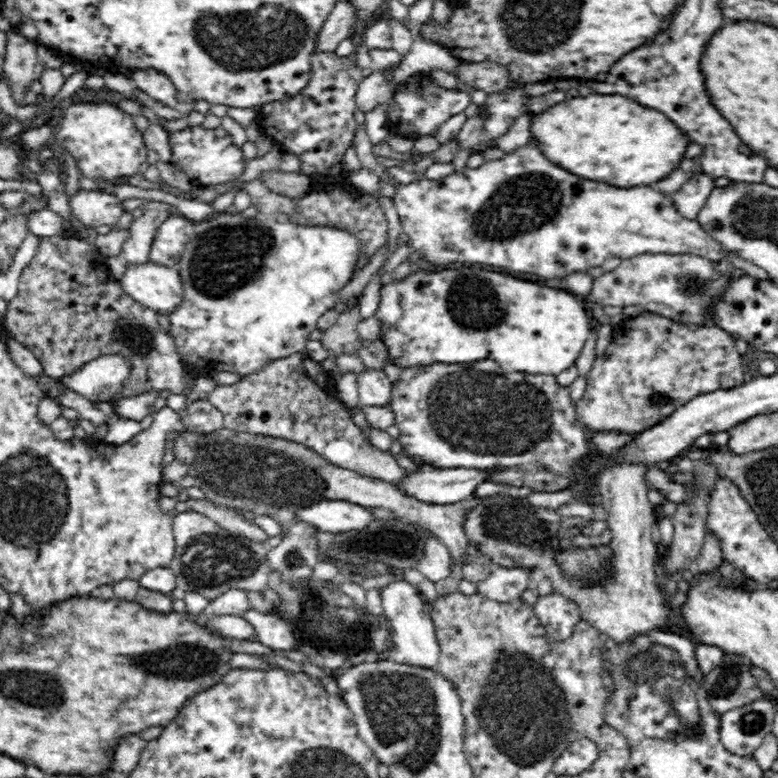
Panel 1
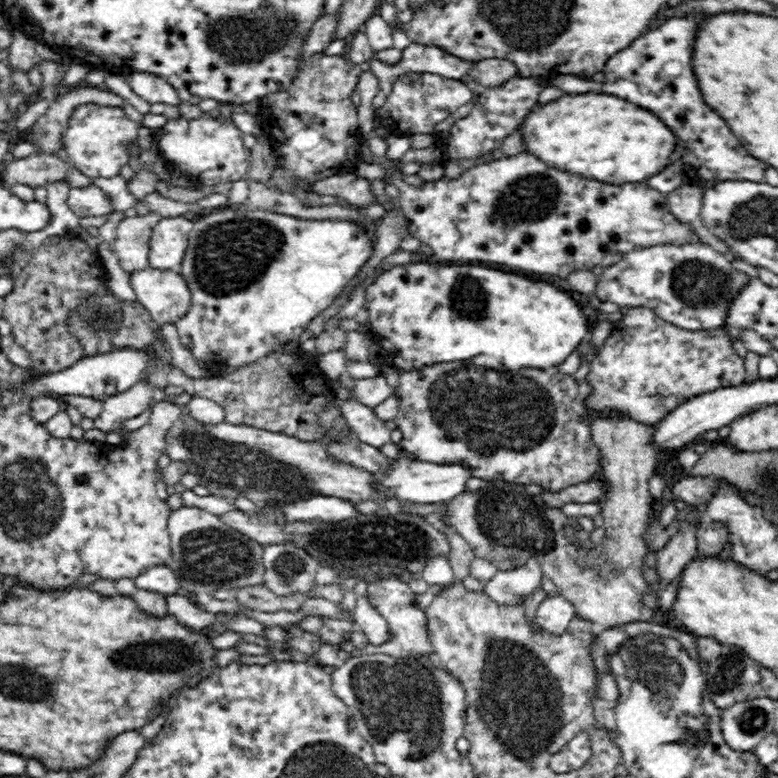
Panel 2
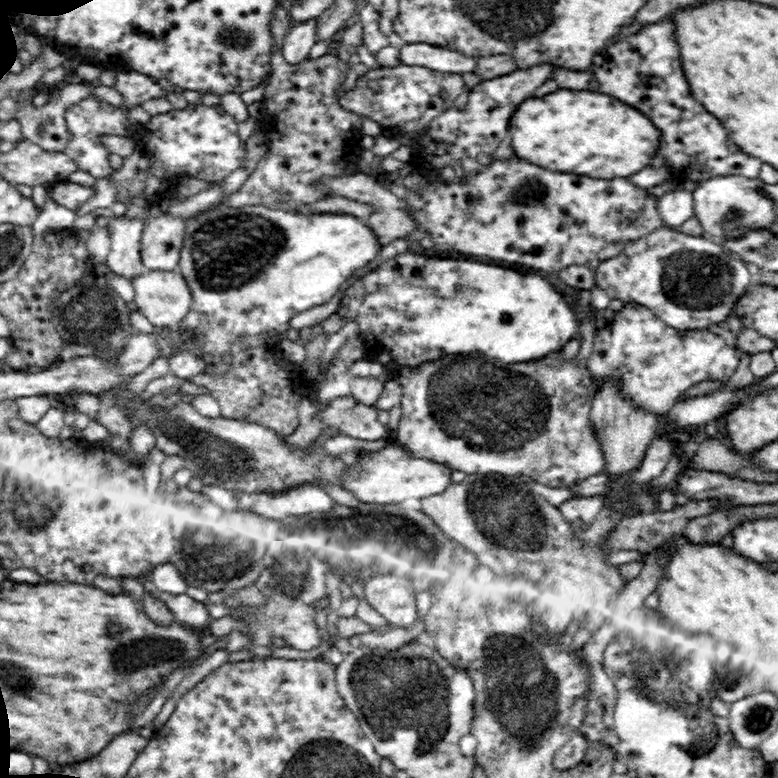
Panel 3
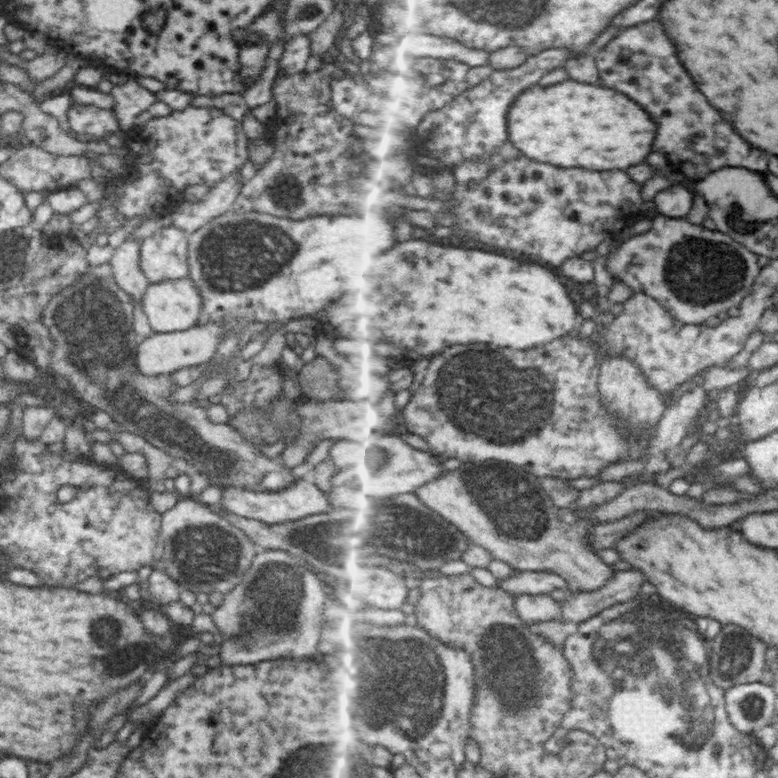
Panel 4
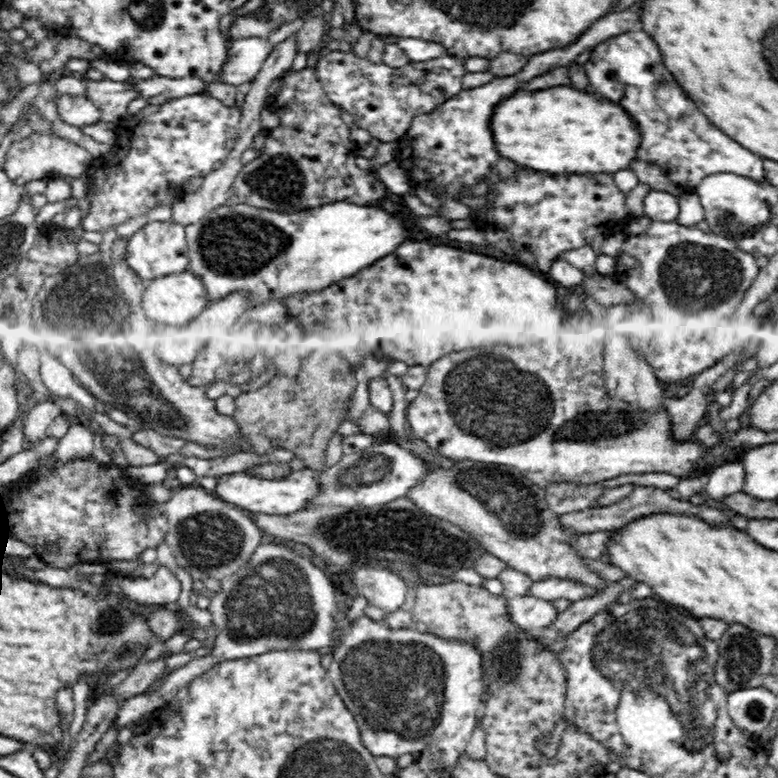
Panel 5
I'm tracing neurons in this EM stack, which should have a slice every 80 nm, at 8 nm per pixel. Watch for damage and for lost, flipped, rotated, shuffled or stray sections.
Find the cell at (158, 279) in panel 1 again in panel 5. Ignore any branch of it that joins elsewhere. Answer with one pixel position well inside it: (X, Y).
(173, 298)

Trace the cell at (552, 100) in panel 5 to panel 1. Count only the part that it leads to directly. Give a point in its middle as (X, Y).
(610, 139)

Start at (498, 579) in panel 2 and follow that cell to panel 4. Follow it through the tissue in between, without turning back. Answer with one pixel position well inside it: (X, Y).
(523, 583)

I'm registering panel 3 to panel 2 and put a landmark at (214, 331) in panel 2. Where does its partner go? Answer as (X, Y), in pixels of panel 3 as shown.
(209, 330)

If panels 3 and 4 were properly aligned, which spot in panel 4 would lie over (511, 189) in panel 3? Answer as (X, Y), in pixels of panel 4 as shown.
(517, 183)

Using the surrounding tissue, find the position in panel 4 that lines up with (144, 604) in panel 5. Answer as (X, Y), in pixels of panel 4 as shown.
(137, 611)

